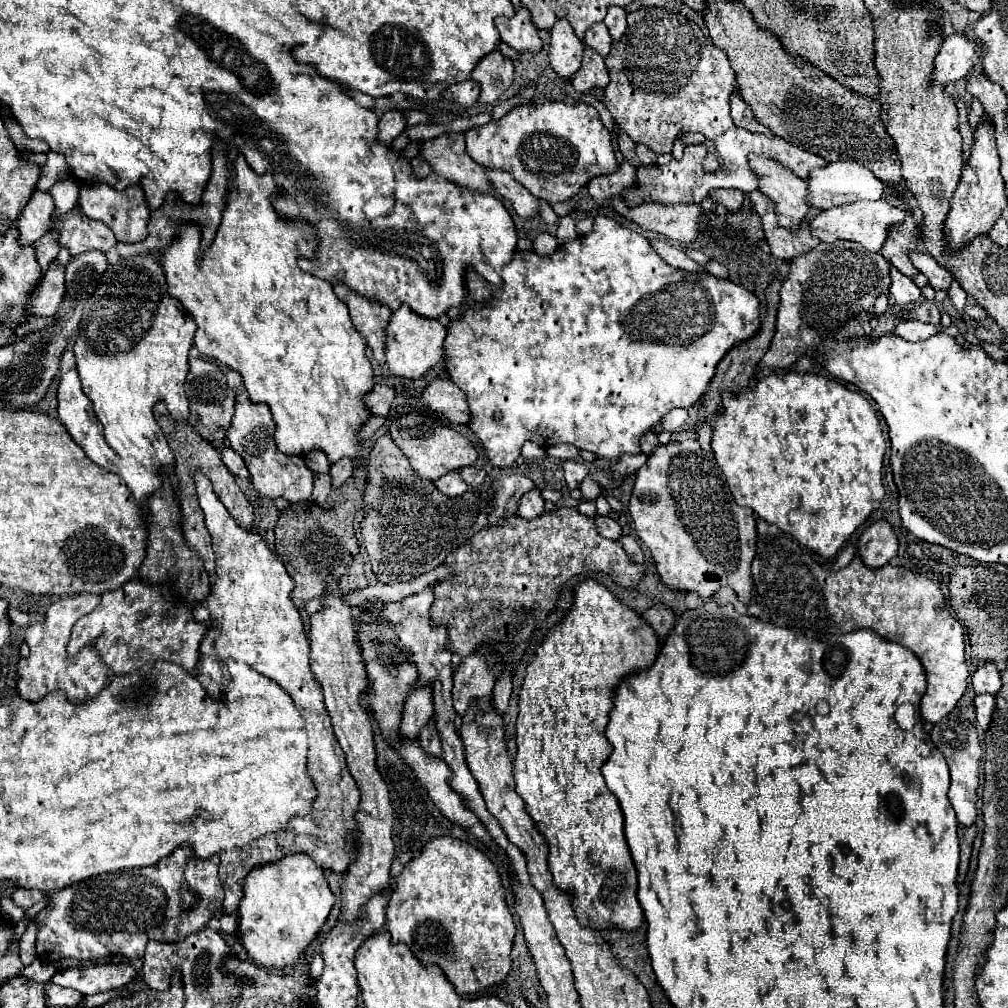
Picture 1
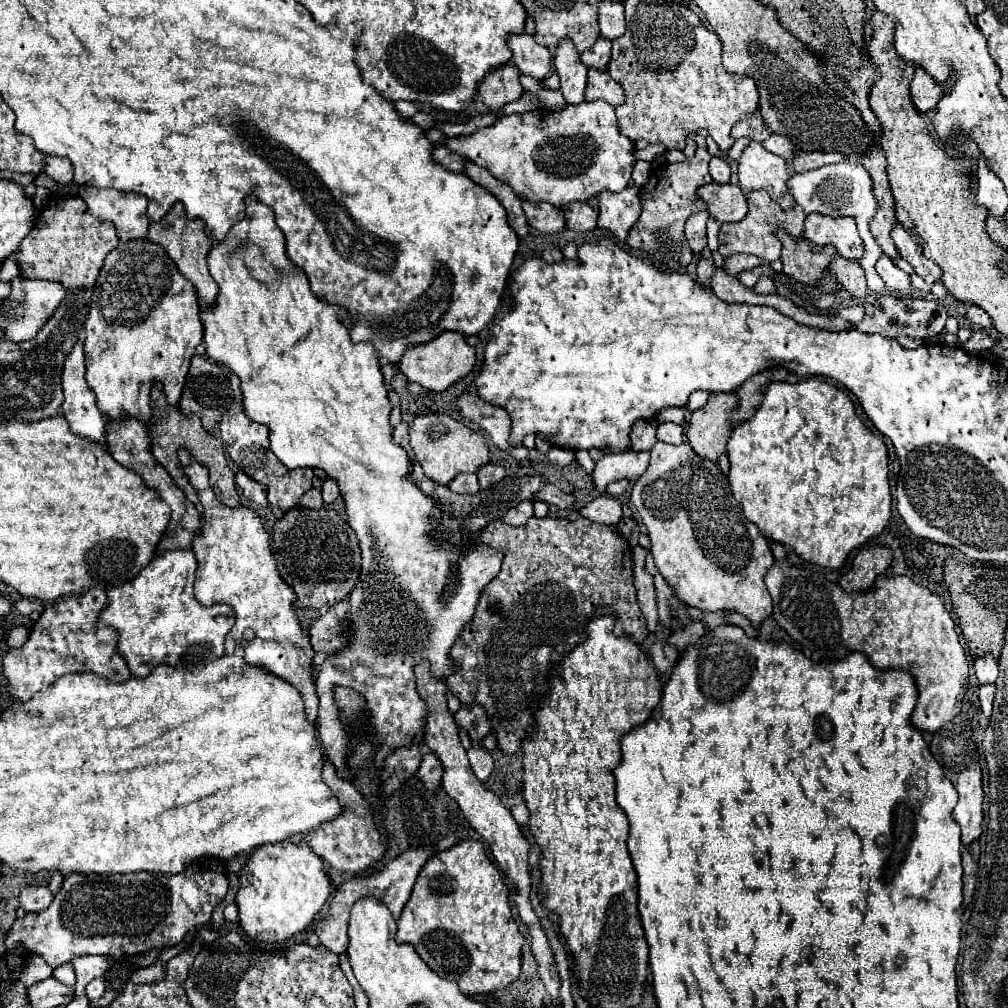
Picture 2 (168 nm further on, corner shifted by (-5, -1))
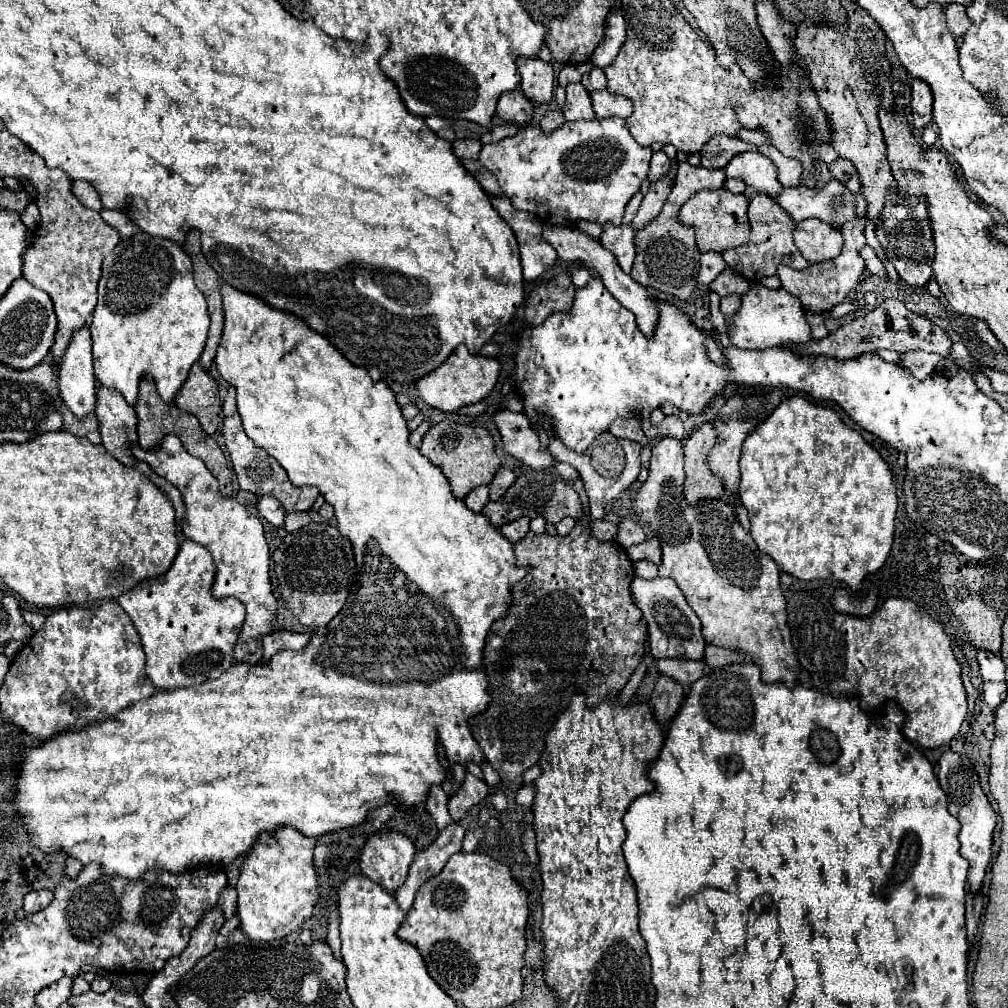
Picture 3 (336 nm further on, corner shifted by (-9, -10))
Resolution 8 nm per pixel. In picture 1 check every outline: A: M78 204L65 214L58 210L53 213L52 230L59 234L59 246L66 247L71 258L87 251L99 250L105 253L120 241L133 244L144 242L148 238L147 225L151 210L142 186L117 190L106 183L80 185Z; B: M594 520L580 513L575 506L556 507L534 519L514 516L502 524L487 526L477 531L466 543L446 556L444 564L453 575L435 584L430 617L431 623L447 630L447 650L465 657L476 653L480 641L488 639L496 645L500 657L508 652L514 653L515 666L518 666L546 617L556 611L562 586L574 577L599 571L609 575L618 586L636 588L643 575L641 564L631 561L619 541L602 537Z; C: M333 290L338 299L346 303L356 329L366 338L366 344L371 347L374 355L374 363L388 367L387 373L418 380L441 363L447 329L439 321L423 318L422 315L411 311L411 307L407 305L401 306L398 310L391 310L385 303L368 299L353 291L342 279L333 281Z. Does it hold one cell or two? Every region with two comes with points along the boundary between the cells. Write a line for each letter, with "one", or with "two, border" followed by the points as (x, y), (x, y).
A: two, border (80, 206), (80, 209), (89, 218), (103, 222), (112, 231), (116, 242)
B: one
C: two, border (392, 310), (382, 330), (384, 337), (382, 348), (385, 364)

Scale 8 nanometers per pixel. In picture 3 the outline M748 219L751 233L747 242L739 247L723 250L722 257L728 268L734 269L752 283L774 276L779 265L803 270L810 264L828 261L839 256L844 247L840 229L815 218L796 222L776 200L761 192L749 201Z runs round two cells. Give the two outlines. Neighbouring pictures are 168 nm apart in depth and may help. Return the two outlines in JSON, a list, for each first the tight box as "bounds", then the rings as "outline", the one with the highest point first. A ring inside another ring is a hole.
[{"bounds":[722,193,809,283],"outline":[[[763,193],[751,197],[748,207],[748,219],[751,233],[747,242],[736,248],[723,250],[722,257],[728,268],[743,275],[749,282],[757,283],[759,279],[772,277],[777,273],[779,265],[787,265],[793,269],[803,270],[809,266],[802,253],[795,246],[793,232],[797,222],[780,207],[776,200]]]},{"bounds":[793,218,844,264],"outline":[[[815,218],[797,222],[793,239],[809,264],[833,259],[839,256],[844,247],[841,230]]]}]

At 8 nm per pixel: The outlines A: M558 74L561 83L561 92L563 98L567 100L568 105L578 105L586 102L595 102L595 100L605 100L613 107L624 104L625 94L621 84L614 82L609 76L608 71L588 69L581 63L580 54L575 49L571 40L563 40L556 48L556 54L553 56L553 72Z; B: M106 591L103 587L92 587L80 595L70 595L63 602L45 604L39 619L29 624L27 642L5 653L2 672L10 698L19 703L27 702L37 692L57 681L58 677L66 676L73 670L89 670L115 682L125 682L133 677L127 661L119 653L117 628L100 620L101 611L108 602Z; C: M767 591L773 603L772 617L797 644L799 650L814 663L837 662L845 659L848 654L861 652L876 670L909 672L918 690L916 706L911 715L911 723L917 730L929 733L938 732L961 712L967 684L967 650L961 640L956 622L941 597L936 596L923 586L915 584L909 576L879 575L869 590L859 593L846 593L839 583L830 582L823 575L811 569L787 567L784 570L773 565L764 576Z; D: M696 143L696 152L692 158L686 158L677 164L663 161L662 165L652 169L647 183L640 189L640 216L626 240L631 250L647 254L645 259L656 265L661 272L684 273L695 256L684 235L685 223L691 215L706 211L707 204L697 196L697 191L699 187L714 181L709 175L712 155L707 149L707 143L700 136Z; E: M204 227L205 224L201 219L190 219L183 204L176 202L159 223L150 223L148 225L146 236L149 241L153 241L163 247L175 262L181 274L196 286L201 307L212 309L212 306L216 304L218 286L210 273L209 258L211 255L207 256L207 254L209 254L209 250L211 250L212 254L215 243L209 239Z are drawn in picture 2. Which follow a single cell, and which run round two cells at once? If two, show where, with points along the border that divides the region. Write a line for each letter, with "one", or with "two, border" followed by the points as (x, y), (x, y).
A: two, border (588, 69), (584, 89), (585, 100)
B: one
C: one
D: one
E: one

